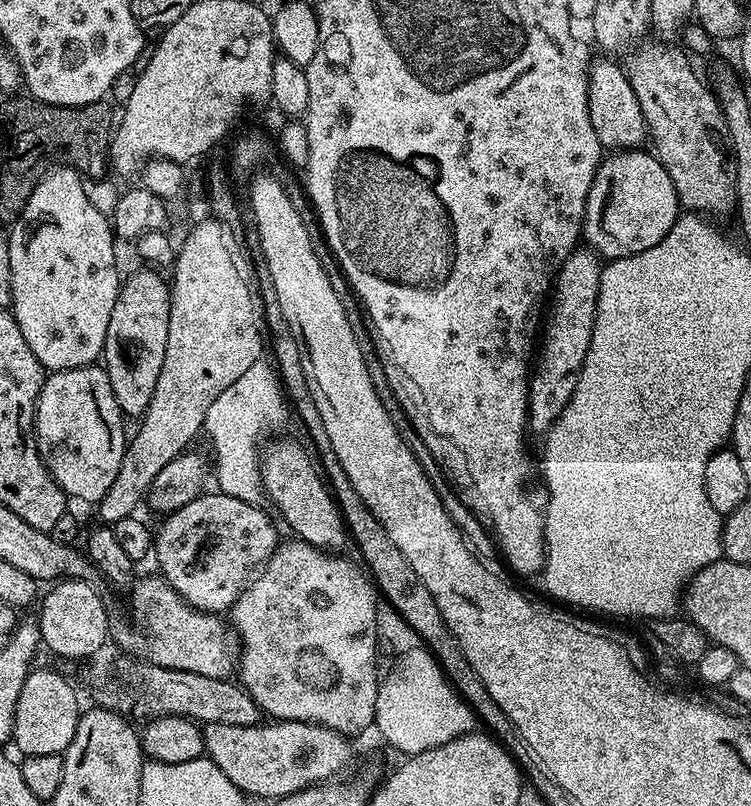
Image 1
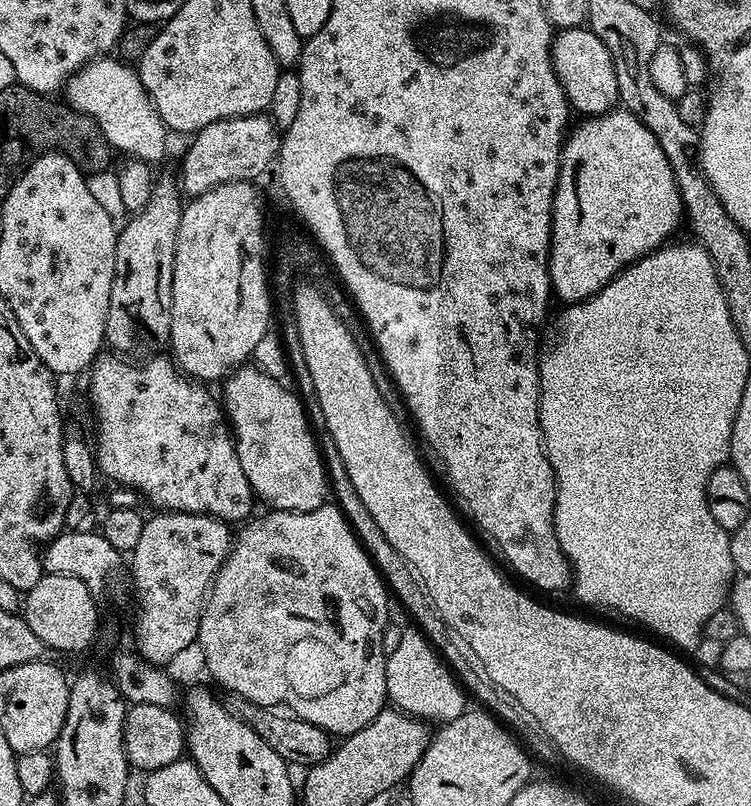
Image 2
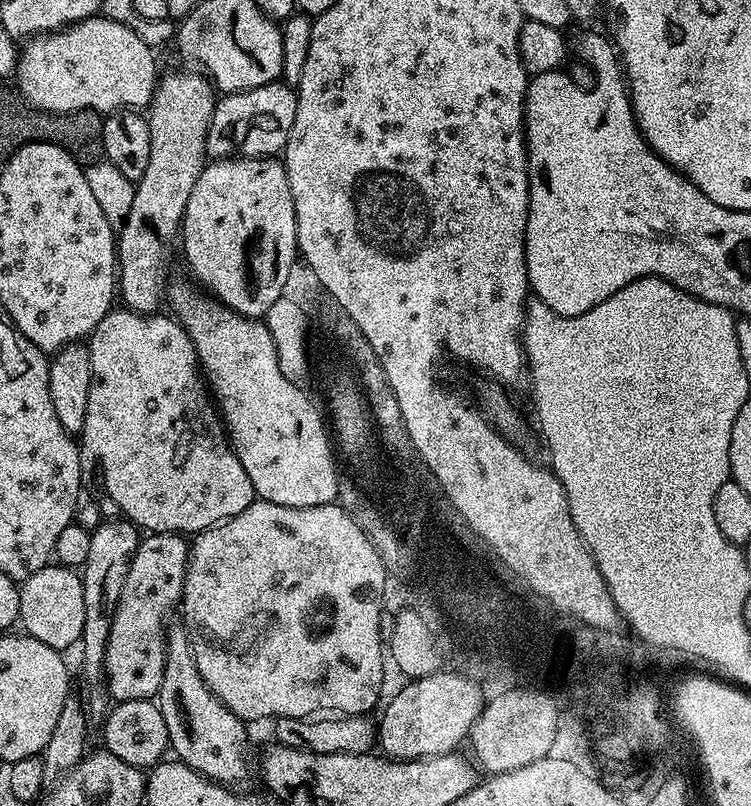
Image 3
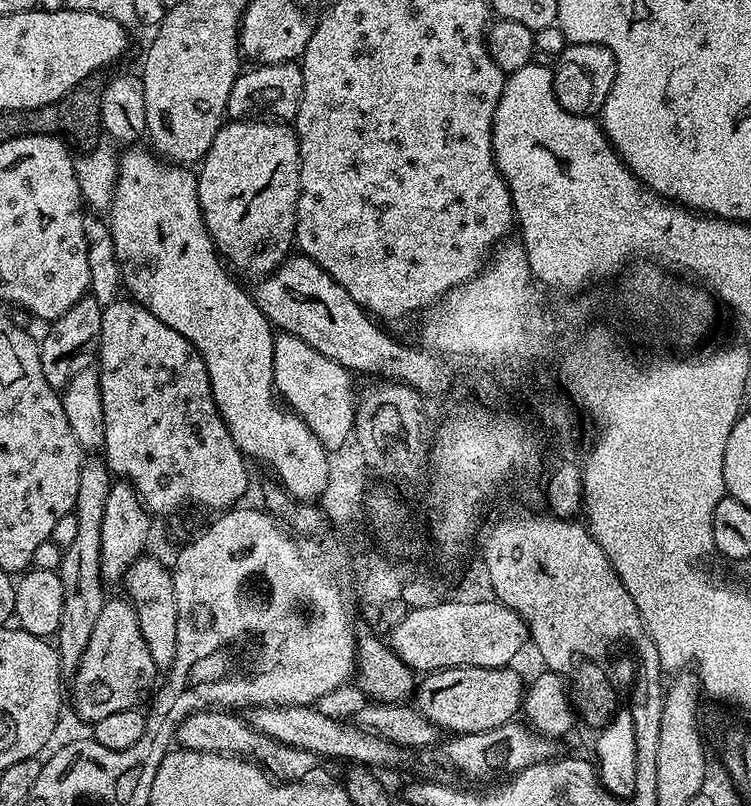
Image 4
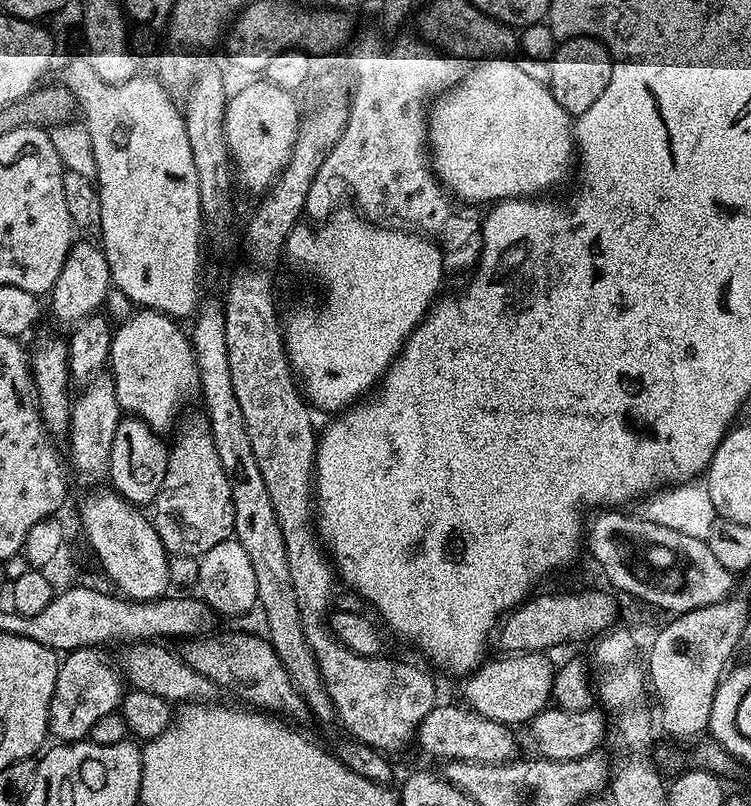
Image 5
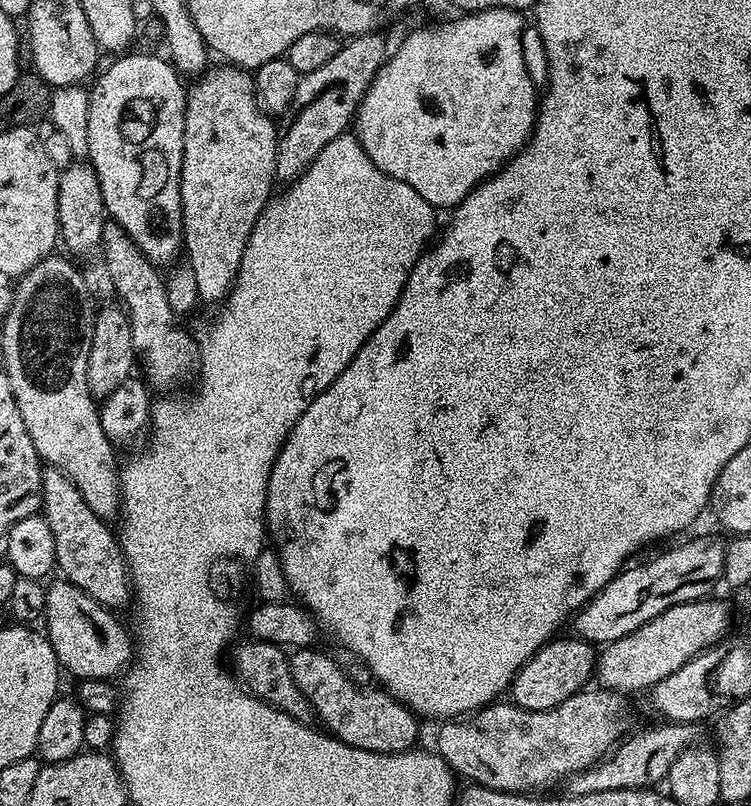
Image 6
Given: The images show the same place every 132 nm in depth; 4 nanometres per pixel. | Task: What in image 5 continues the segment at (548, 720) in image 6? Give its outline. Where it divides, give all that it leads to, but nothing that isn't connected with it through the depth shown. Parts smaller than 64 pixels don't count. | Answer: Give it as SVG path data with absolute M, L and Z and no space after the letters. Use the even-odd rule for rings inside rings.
M437 703L436 708L422 718L416 740L430 755L437 756L440 762L465 760L479 764L506 764L517 755L518 736L509 725L494 722L467 706L457 704Z

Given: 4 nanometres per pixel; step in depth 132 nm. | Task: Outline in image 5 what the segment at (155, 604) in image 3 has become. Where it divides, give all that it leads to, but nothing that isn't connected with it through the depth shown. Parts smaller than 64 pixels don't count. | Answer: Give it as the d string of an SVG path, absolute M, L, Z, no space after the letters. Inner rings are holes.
M99 647L79 648L67 653L59 661L58 678L54 682L54 694L50 698L50 718L48 731L60 742L83 740L90 734L90 726L98 722L98 718L106 718L106 714L117 711L126 691L125 681L121 673L116 672L104 661Z

